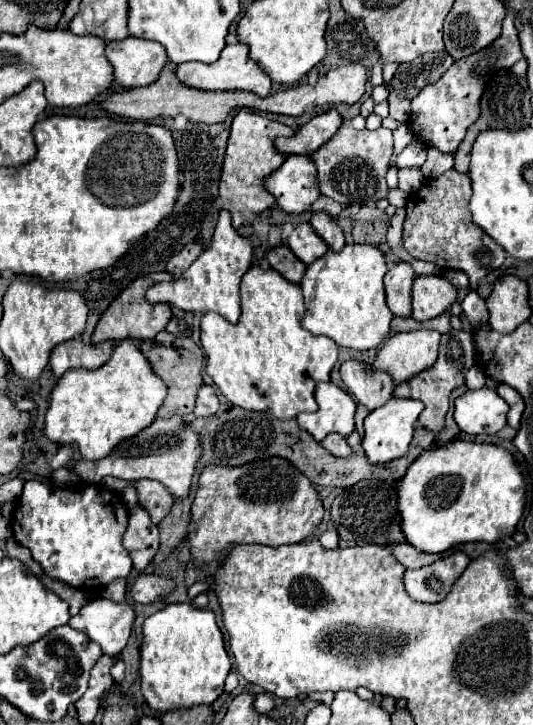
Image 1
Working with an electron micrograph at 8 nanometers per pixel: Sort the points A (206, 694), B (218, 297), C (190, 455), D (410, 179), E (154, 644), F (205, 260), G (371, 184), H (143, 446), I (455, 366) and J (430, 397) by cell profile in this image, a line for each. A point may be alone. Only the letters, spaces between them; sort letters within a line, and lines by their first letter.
A E
B F
C H
D
G
I J

